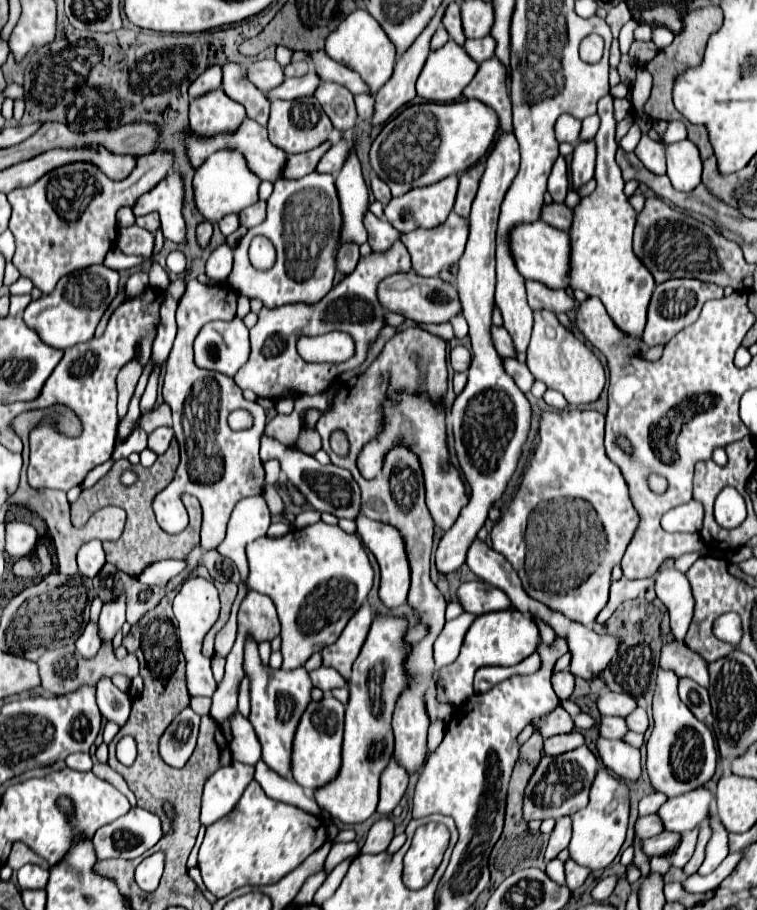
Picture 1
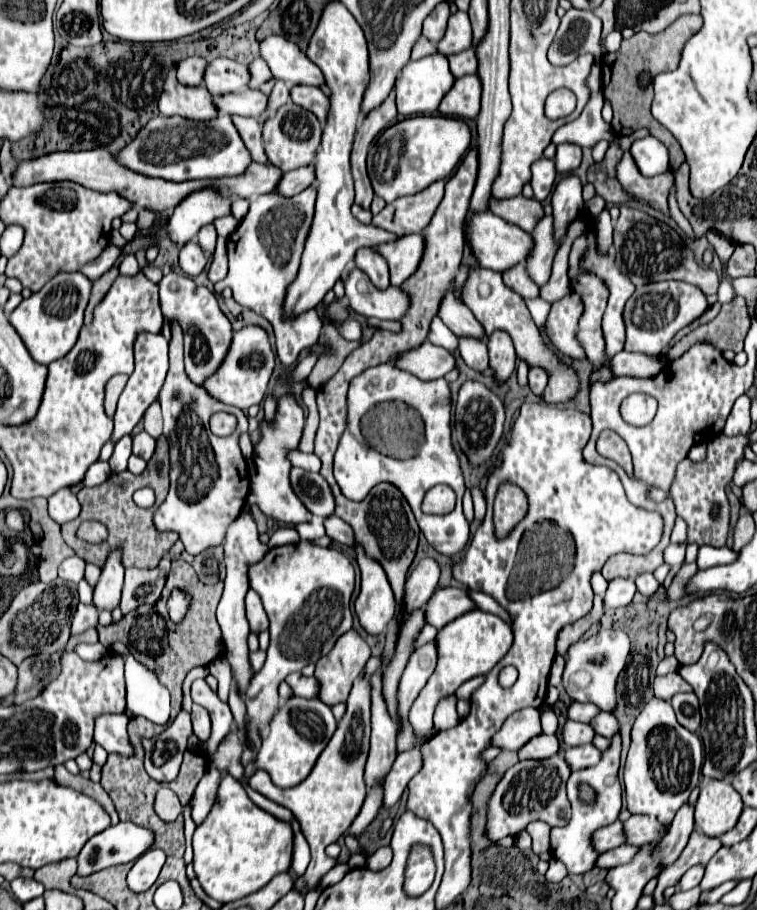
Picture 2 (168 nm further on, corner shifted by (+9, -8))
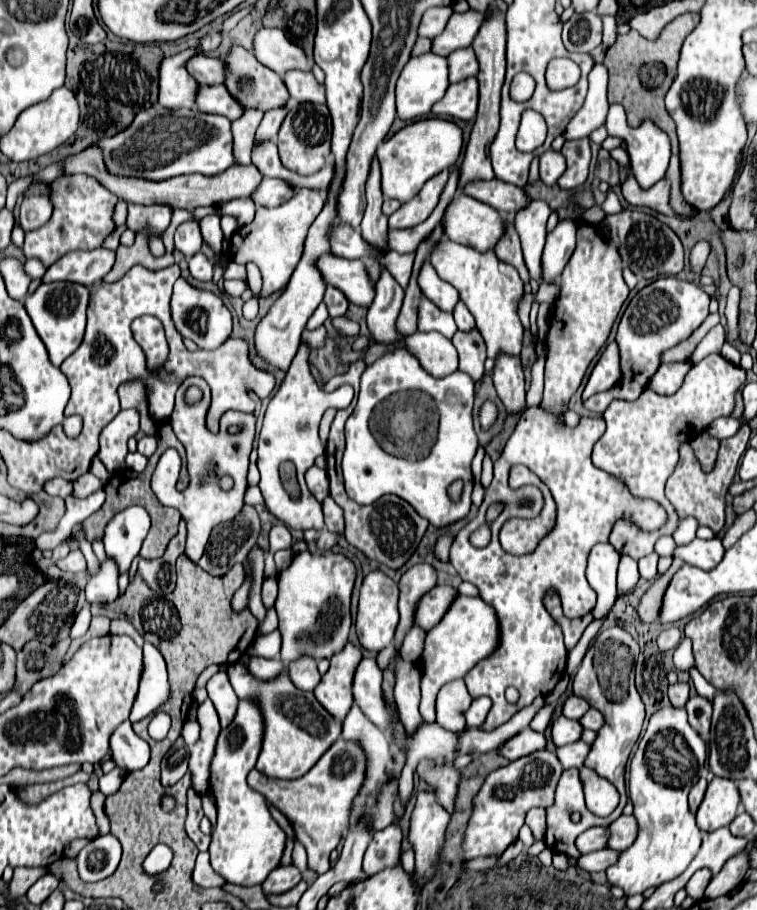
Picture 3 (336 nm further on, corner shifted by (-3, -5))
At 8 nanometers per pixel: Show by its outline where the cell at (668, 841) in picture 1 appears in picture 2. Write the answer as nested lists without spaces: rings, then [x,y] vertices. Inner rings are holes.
[[[620,845],[618,849],[610,849],[610,851],[606,851],[606,853],[600,853],[600,857],[596,859],[596,867],[600,867],[600,869],[610,869],[610,867],[622,865],[622,863],[630,861],[630,857],[634,857],[636,851],[638,851],[638,847]]]

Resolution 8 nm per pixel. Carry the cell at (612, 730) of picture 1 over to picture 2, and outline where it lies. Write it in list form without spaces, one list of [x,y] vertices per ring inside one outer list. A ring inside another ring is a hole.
[[[566,721],[562,727],[562,745],[564,747],[574,747],[574,745],[584,745],[592,743],[594,731],[586,723],[576,723],[576,721]]]

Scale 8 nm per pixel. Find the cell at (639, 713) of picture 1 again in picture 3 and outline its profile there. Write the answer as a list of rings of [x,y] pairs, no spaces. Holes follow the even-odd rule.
[[[590,708],[590,710],[580,718],[580,724],[582,724],[584,728],[594,730],[594,732],[598,732],[598,730],[602,728],[602,722],[604,722],[602,712],[600,712],[600,710],[594,710],[594,708]]]

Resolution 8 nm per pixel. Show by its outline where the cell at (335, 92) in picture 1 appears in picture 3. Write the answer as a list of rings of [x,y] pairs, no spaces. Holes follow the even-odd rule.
[[[292,70],[284,74],[284,84],[288,86],[288,92],[298,102],[314,102],[314,104],[326,104],[324,86],[316,82],[312,72],[300,72]]]

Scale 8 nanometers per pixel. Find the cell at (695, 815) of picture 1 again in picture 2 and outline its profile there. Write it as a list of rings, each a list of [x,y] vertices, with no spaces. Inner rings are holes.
[[[632,815],[624,823],[624,835],[626,845],[644,845],[650,841],[658,841],[662,837],[662,829],[658,829],[658,821],[650,821],[650,817],[638,817]]]

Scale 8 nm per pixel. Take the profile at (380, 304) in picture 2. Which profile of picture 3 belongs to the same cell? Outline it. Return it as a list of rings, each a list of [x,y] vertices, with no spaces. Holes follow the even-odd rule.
[[[322,256],[318,268],[328,284],[346,294],[348,302],[368,308],[374,300],[374,282],[370,282],[370,276],[366,276],[366,266],[362,260]]]

